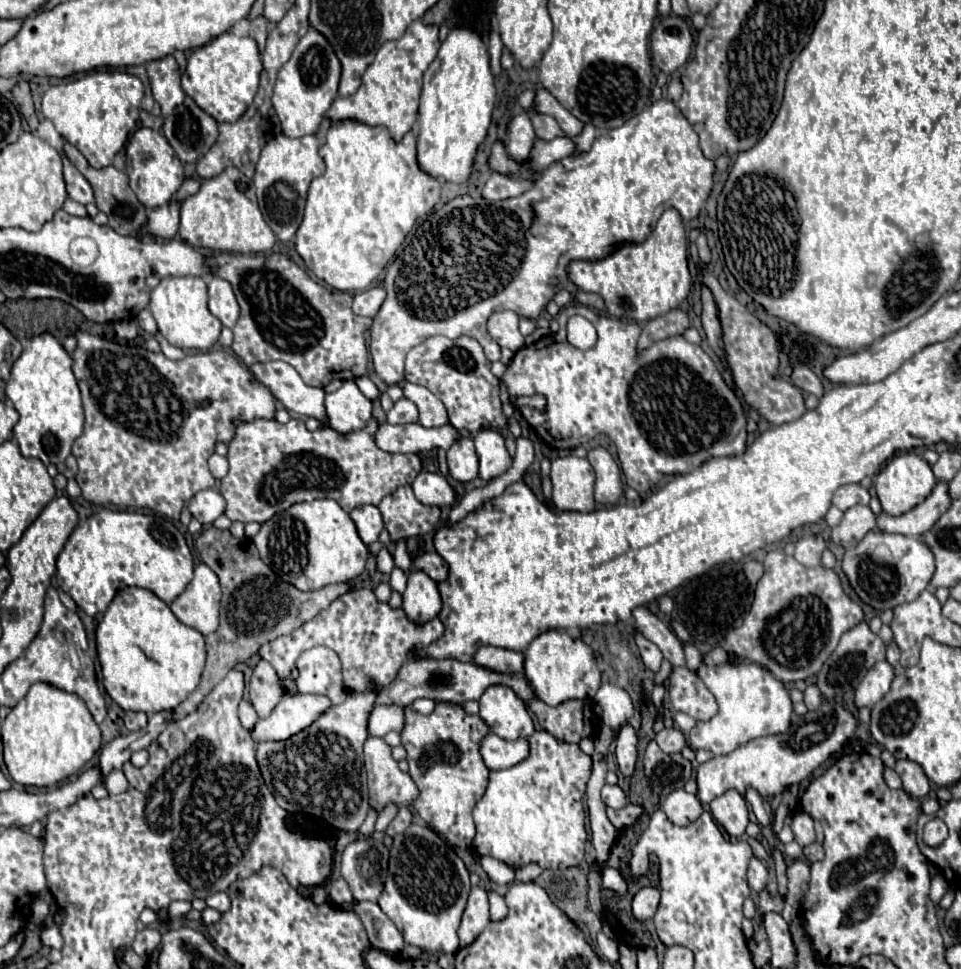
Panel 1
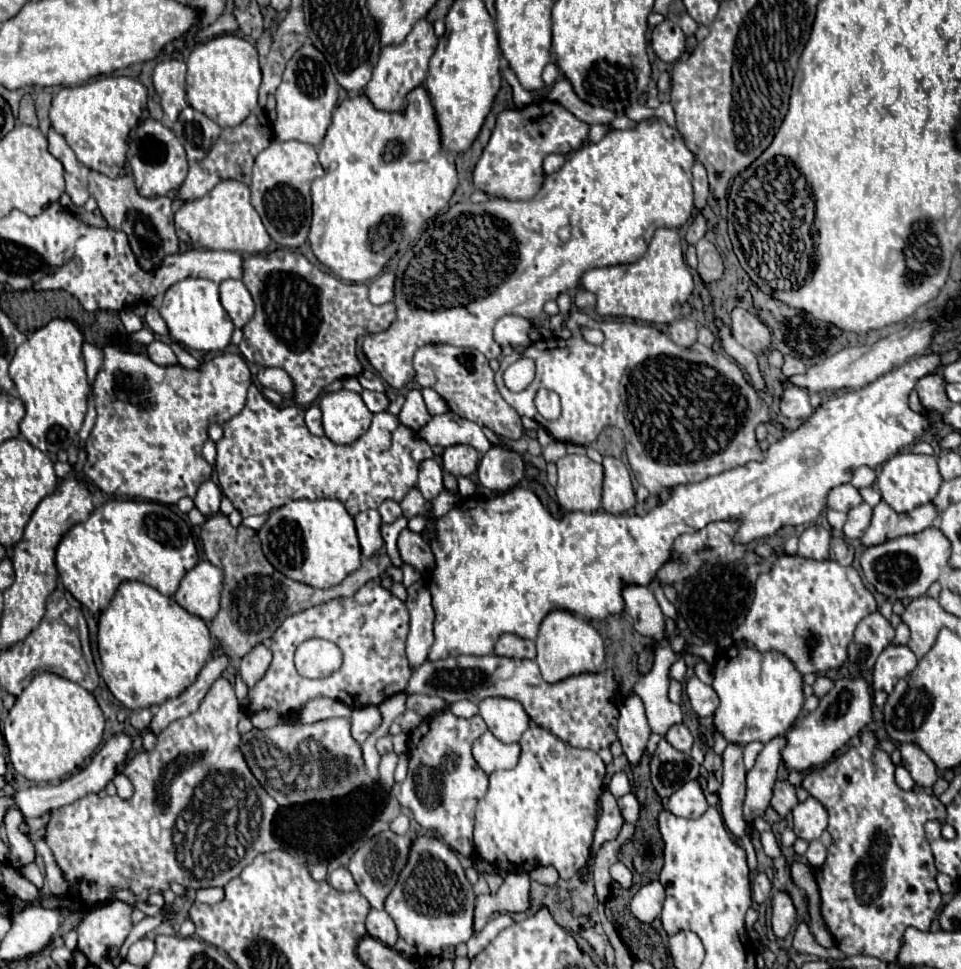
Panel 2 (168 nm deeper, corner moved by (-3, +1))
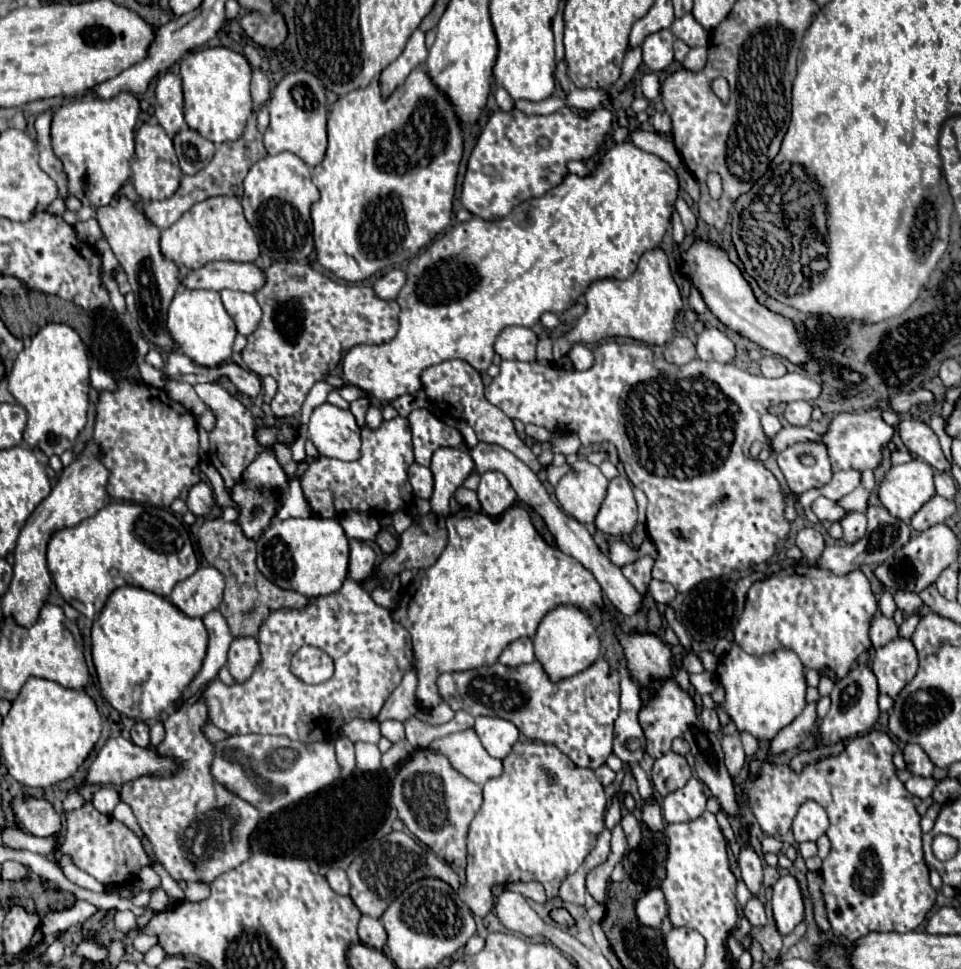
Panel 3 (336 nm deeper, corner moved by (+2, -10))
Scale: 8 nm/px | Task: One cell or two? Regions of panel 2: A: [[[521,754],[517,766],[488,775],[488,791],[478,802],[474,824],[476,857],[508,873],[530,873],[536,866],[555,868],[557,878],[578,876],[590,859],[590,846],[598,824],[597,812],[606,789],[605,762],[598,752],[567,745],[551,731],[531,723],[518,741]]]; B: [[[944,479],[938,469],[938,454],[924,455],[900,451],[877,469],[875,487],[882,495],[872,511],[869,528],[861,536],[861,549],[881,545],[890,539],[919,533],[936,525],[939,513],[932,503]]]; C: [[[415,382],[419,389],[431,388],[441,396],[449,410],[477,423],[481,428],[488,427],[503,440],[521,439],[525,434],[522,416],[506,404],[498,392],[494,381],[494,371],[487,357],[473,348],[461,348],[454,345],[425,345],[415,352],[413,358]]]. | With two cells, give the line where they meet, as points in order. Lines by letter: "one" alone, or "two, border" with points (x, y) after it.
A: one
B: two, border (882, 497), (898, 512), (905, 512), (926, 502), (931, 502)
C: one

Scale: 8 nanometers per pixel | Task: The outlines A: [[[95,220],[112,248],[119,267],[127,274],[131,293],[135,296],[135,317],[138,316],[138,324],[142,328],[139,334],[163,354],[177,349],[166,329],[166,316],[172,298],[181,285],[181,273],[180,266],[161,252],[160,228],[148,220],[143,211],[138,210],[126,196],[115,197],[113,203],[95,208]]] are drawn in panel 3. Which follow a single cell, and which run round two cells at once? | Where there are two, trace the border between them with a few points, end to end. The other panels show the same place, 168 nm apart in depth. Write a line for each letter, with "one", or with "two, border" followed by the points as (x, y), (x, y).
A: one

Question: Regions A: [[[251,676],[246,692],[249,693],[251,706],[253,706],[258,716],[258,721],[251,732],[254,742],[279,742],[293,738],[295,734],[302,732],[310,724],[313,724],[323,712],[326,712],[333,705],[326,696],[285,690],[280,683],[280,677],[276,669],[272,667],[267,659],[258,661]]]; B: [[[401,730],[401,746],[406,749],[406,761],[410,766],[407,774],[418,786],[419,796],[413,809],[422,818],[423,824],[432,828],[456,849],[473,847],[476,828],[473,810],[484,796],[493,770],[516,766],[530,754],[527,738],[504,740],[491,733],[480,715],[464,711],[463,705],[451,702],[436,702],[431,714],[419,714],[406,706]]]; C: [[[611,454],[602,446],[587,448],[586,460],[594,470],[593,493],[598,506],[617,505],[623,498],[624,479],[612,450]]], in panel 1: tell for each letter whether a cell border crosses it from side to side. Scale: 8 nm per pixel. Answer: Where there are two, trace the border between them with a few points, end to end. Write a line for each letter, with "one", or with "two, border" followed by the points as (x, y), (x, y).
A: two, border (285, 690), (271, 712), (266, 717), (258, 719)
B: two, border (491, 733), (479, 746), (481, 758), (491, 770)
C: one

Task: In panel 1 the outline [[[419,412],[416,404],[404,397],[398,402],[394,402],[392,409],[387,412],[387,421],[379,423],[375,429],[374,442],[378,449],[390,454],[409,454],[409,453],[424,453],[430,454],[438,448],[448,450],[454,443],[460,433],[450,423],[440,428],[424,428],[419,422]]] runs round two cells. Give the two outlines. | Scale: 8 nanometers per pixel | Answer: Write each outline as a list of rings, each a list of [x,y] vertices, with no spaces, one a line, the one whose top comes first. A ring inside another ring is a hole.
[[[406,397],[394,402],[392,409],[387,412],[387,422],[389,424],[415,423],[418,419],[419,412],[416,404]]]
[[[418,421],[408,424],[379,423],[374,442],[378,449],[390,454],[430,454],[438,448],[448,450],[460,433],[450,423],[440,428],[424,428]]]

